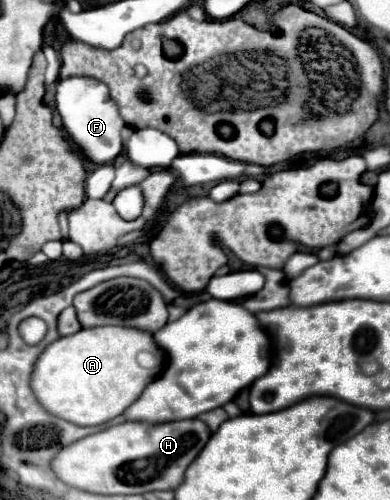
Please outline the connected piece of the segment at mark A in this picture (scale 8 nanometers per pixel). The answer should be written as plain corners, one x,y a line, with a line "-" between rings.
133,327
81,329
75,335
57,339
43,351
33,371
33,391
37,391
37,399
41,399
43,407
49,409
49,413
53,415
85,427
101,425
121,415
133,401
137,401
143,389
161,375
163,367
165,353
155,343
151,331
141,331

